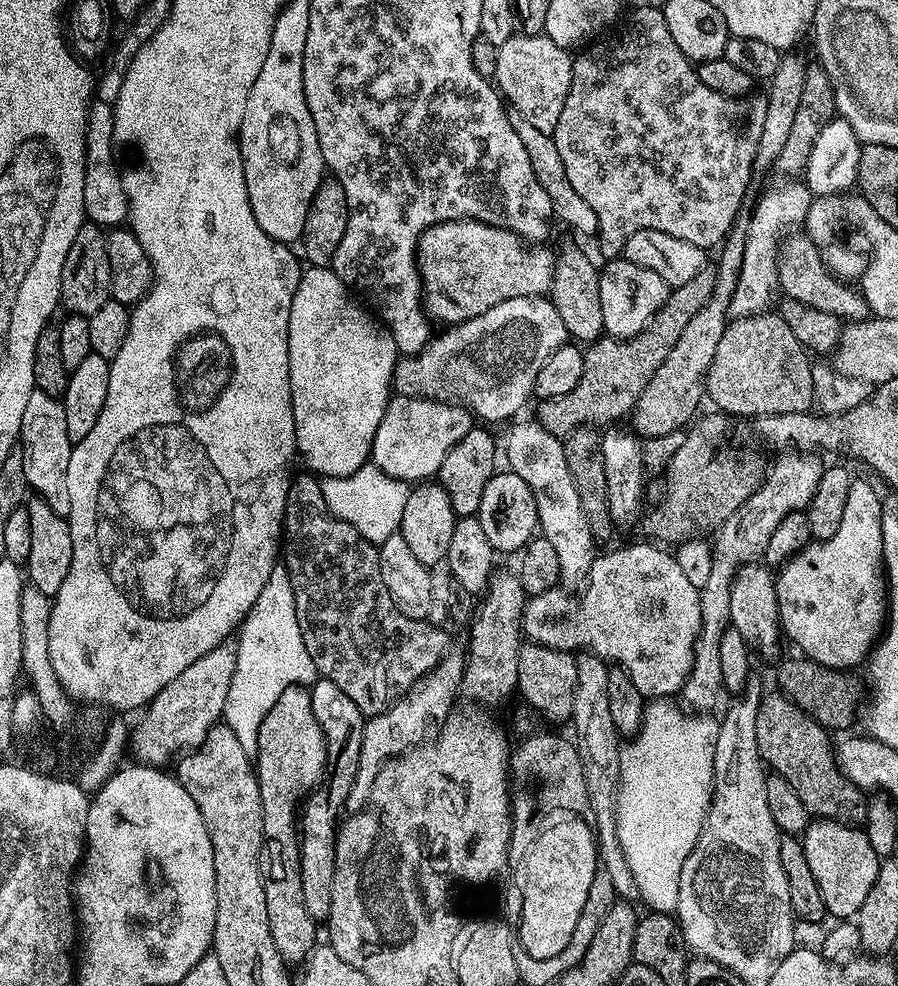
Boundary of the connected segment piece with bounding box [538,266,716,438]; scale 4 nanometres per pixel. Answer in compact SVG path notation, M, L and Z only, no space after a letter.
M705 266L696 272L690 282L671 289L668 301L656 311L656 319L629 340L616 340L613 336L604 334L599 339L589 343L584 352L582 366L582 382L570 390L570 394L562 394L562 398L550 398L539 401L540 425L550 434L558 437L569 436L575 428L585 426L612 426L620 419L627 417L632 407L638 402L642 390L654 378L658 366L666 362L666 354L674 350L674 342L678 342L682 330L686 330L686 322L706 306L716 281L715 267Z

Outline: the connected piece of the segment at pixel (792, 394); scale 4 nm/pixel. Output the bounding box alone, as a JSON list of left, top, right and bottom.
[704,311,816,417]

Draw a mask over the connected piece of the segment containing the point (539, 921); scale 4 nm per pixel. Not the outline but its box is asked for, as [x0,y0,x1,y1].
[516,816,600,962]

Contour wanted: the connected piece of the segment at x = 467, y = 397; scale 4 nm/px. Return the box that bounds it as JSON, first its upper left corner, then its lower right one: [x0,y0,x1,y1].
[392,296,569,422]

